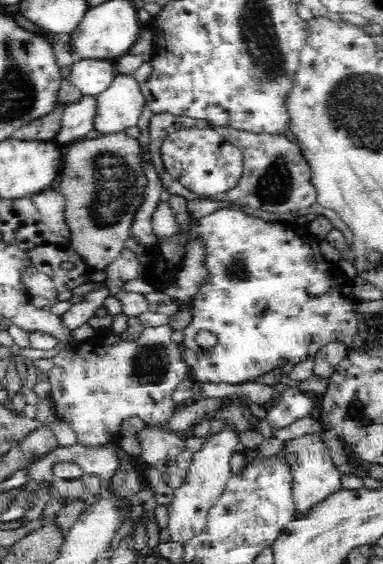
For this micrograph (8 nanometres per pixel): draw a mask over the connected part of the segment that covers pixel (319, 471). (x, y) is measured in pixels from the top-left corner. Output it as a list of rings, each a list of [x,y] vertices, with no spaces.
[[[309,433],[308,435],[303,435],[303,437],[297,437],[297,439],[289,439],[289,441],[285,441],[282,453],[286,455],[286,462],[292,475],[291,497],[293,498],[294,513],[296,513],[297,518],[307,517],[308,511],[313,506],[325,502],[329,496],[341,489],[342,474],[331,460],[329,449],[321,435]]]

